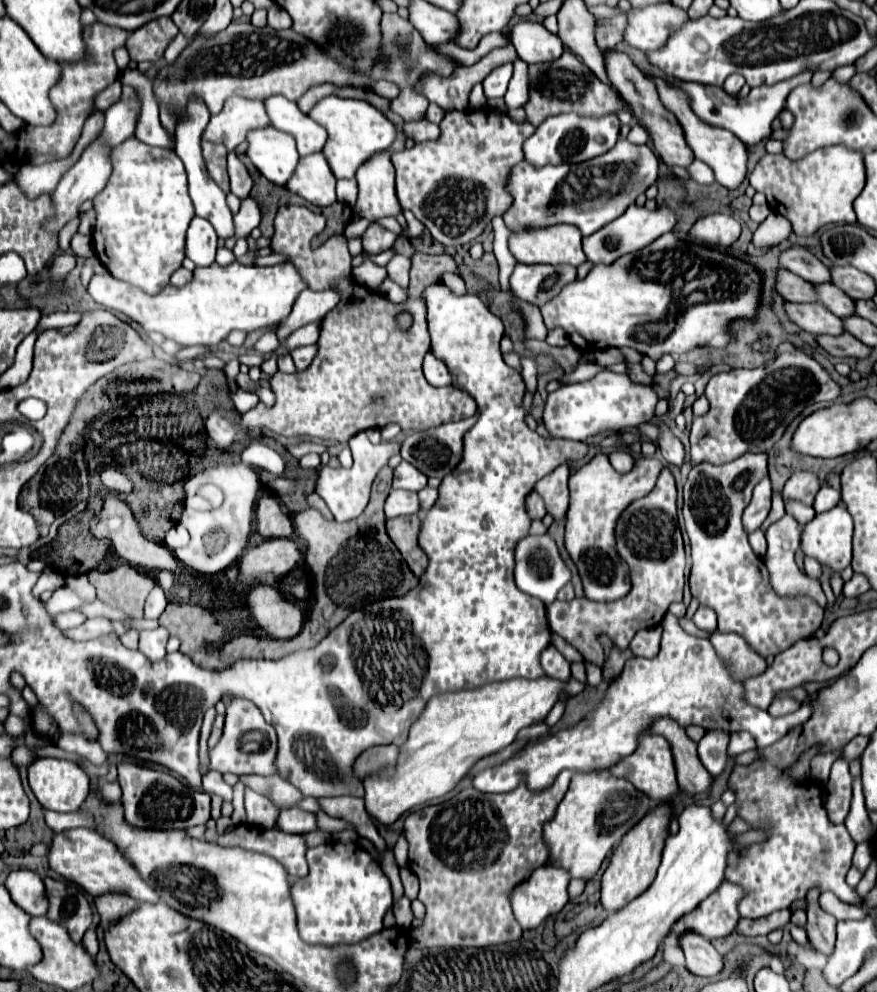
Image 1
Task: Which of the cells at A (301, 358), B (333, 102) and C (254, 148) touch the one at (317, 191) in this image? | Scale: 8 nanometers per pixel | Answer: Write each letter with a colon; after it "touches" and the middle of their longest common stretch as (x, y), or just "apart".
A: apart
B: touches (329, 165)
C: touches (292, 172)

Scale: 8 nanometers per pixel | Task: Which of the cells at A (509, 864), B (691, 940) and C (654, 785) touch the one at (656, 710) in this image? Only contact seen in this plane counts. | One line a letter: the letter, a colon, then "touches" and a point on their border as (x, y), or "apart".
A: touches (551, 783)
B: apart
C: touches (631, 753)

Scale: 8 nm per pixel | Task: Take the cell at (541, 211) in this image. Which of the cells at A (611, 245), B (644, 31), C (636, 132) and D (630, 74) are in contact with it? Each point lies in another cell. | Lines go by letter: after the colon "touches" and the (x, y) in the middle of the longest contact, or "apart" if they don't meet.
A: touches (611, 221)
B: apart
C: touches (636, 143)
D: touches (654, 152)

